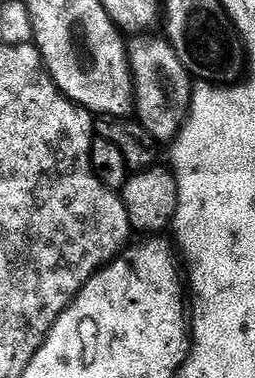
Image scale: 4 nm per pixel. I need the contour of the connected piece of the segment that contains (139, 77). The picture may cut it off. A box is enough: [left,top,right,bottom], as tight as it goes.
[128,37,195,146]

